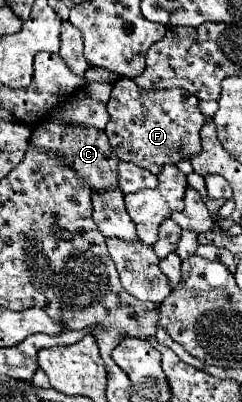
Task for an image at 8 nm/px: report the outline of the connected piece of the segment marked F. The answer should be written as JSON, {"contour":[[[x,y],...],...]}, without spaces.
{"contour":[[[119,79],[113,83],[111,99],[107,103],[109,111],[109,123],[105,127],[105,133],[109,137],[111,147],[119,155],[121,161],[131,161],[143,169],[149,169],[153,175],[159,175],[161,167],[167,163],[179,163],[181,159],[193,159],[195,155],[201,153],[201,139],[199,131],[205,123],[205,117],[199,111],[199,101],[193,99],[187,91],[181,89],[141,89],[133,79]]]}

